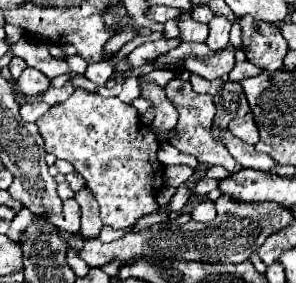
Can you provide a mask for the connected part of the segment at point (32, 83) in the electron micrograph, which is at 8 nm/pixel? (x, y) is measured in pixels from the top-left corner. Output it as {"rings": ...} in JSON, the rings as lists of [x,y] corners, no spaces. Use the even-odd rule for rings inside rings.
{"rings":[[[26,67],[24,73],[20,75],[20,79],[18,79],[16,83],[18,83],[18,89],[20,89],[24,95],[36,95],[36,93],[48,89],[50,79],[48,79],[46,75],[40,75],[40,71],[36,71],[36,69],[32,69],[32,67]]]}

